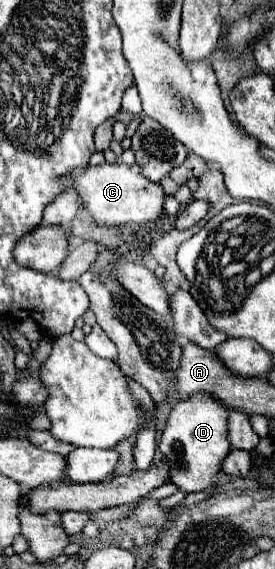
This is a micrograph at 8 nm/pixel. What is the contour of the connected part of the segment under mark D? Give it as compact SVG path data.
M195 395L187 401L179 401L167 419L167 425L159 439L159 451L169 465L169 481L183 493L207 491L217 483L221 463L229 455L227 441L227 417L229 409L207 395Z

